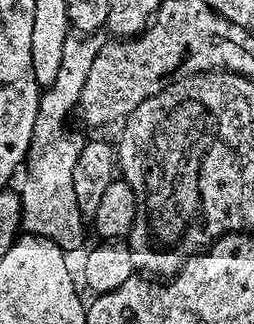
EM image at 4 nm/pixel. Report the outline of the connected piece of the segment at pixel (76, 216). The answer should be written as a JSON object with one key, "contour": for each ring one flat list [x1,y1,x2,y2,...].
{"contour":[[76,133,56,136,51,147,40,157,31,158,33,161,28,175,18,191,23,230,33,236,50,238,66,253,78,250,86,237,86,223,76,199,73,198,74,166,83,146,83,138]]}

